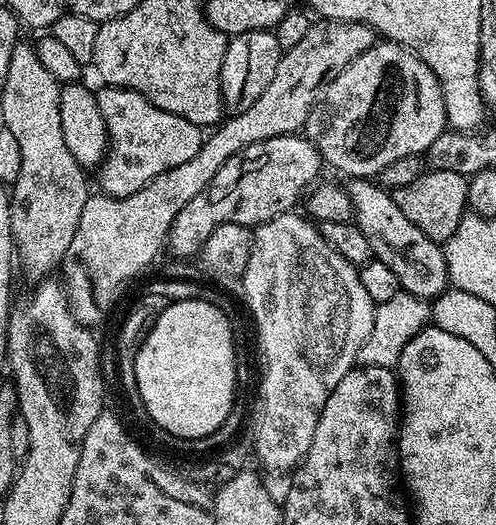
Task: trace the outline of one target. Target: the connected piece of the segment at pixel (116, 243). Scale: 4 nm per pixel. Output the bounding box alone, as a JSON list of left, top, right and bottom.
[64,19,376,325]

